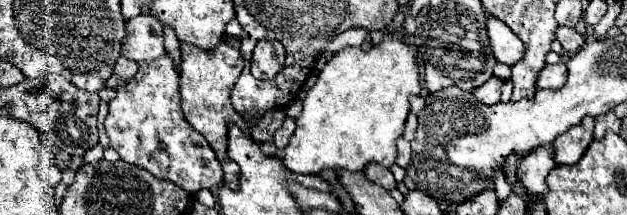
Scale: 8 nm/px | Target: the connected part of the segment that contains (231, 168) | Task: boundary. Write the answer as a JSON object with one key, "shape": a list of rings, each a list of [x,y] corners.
{"shape":[[[222,38],[222,42],[208,50],[202,50],[198,46],[192,46],[188,42],[182,42],[182,62],[180,62],[180,94],[182,94],[182,112],[184,118],[190,122],[190,126],[200,132],[212,150],[216,152],[216,158],[222,164],[224,170],[224,182],[230,184],[230,188],[236,188],[238,184],[238,166],[226,156],[228,146],[228,122],[234,122],[240,126],[246,134],[250,134],[248,124],[240,120],[240,114],[230,104],[230,90],[240,78],[244,68],[244,60],[238,48],[234,48],[230,42]]]}

